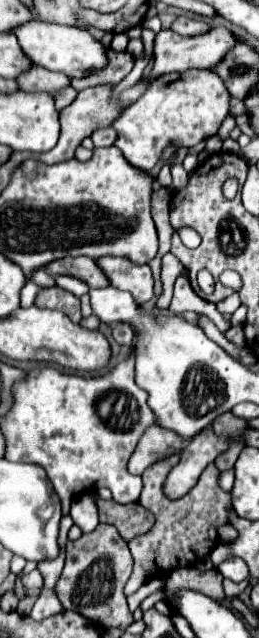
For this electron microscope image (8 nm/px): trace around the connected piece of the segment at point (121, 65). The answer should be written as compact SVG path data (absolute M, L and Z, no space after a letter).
M109 51L109 65L105 71L101 73L89 73L89 77L81 79L81 81L71 81L73 89L81 91L85 87L93 87L93 85L101 85L101 83L109 83L109 85L117 85L121 79L125 79L129 75L129 71L133 69L135 59L131 57L131 53L115 53Z

